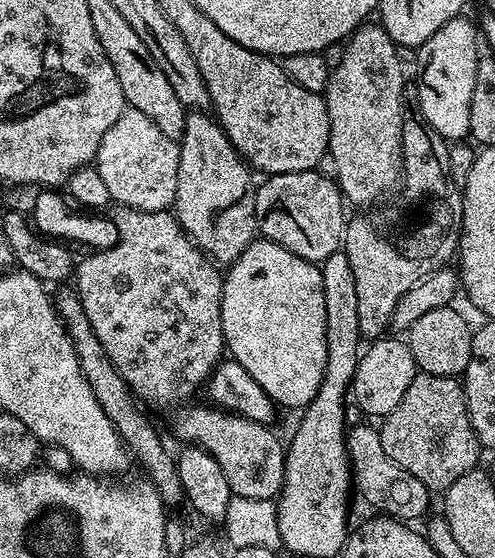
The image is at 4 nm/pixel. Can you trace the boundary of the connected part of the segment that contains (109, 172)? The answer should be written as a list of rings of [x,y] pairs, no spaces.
[[[130,108],[105,132],[105,136],[99,145],[99,151],[95,153],[94,167],[101,172],[101,180],[109,187],[109,196],[112,203],[119,206],[131,206],[134,210],[165,210],[175,205],[175,193],[177,192],[177,164],[179,163],[179,144],[174,138],[167,138],[141,112]]]

